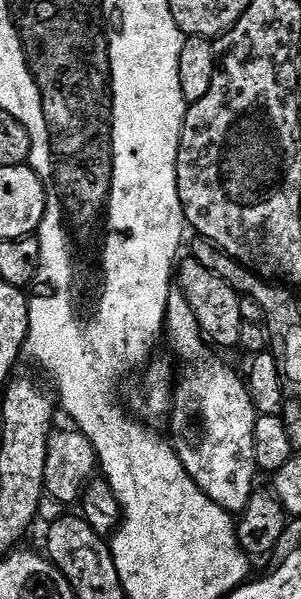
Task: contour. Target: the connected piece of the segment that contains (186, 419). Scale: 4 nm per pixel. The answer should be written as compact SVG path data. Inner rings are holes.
M179 289L169 290L166 301L166 313L164 314L163 334L168 334L168 341L175 353L185 360L186 370L182 375L177 374L174 386L170 391L170 420L172 419L171 442L178 461L182 461L182 469L214 501L229 513L239 513L244 510L246 501L252 496L258 468L254 461L254 421L256 410L250 401L250 393L243 378L235 371L227 367L220 359L206 353L208 349L206 340L200 334L200 326L194 317L194 309L190 309L190 303Z

